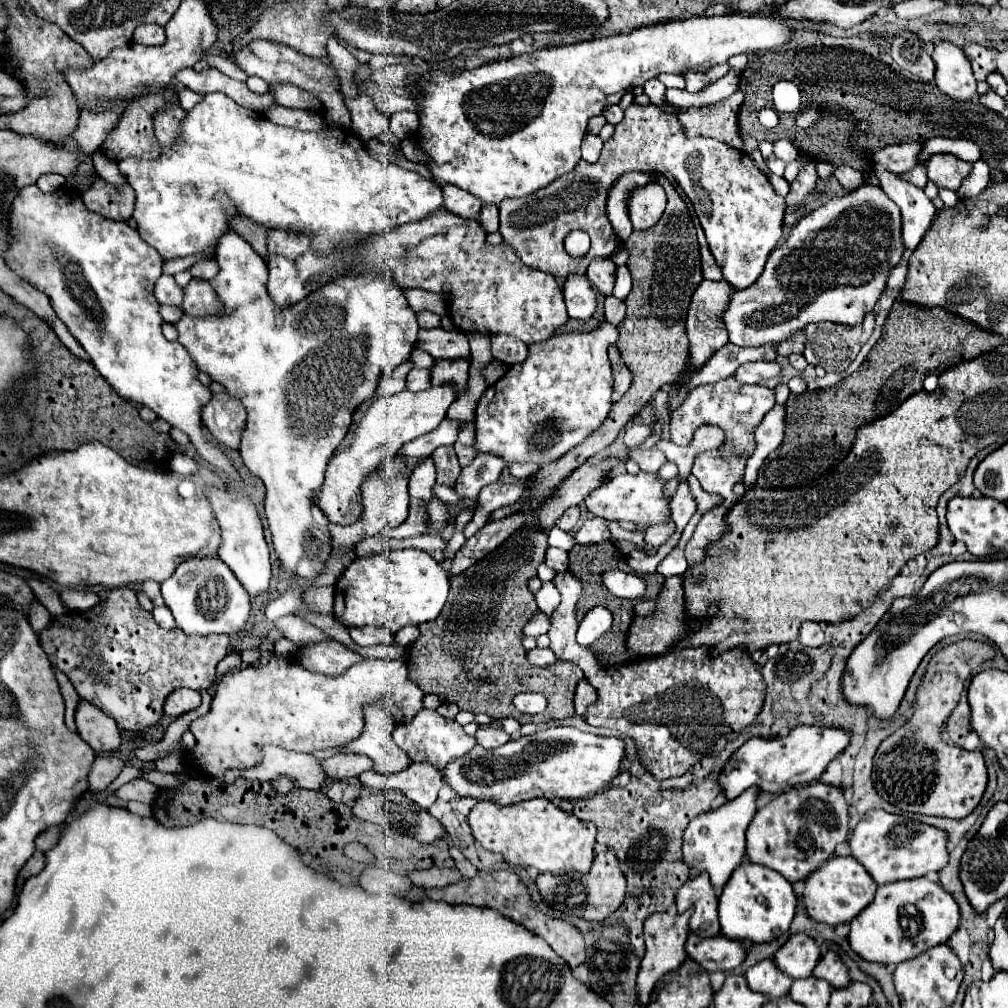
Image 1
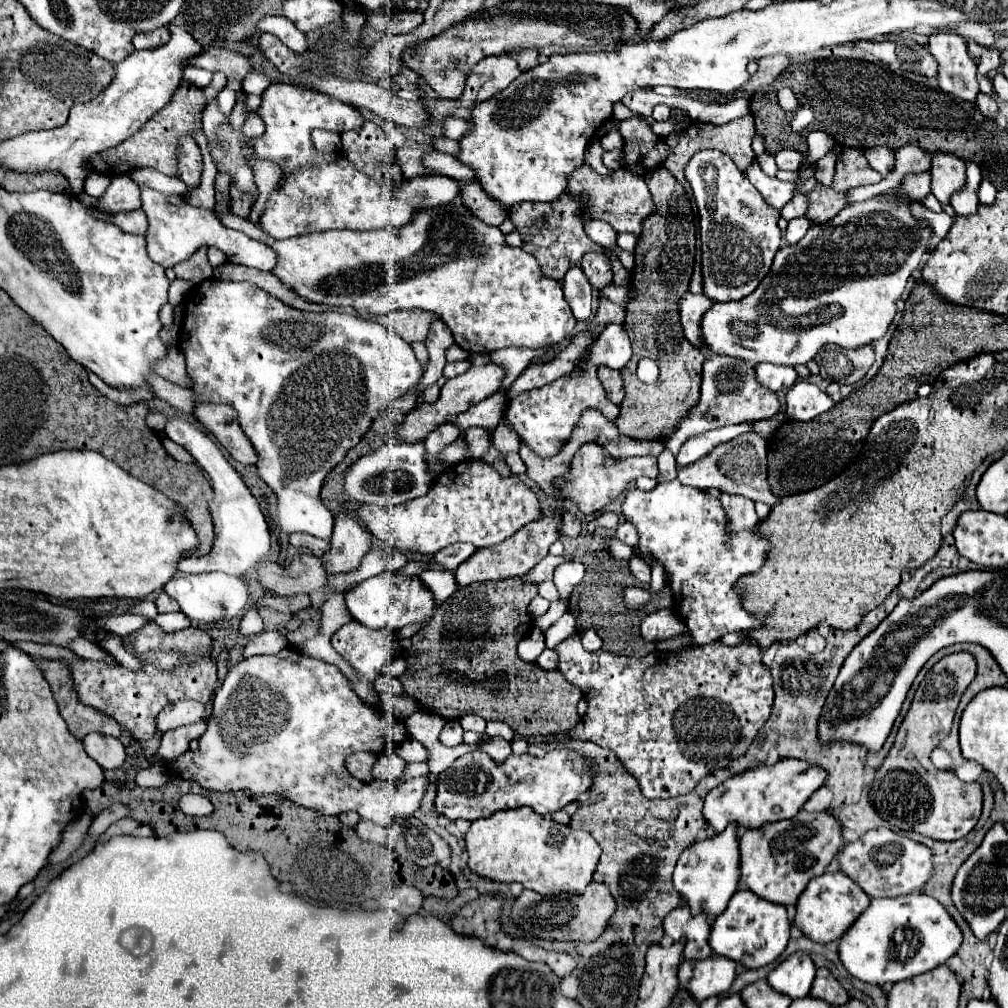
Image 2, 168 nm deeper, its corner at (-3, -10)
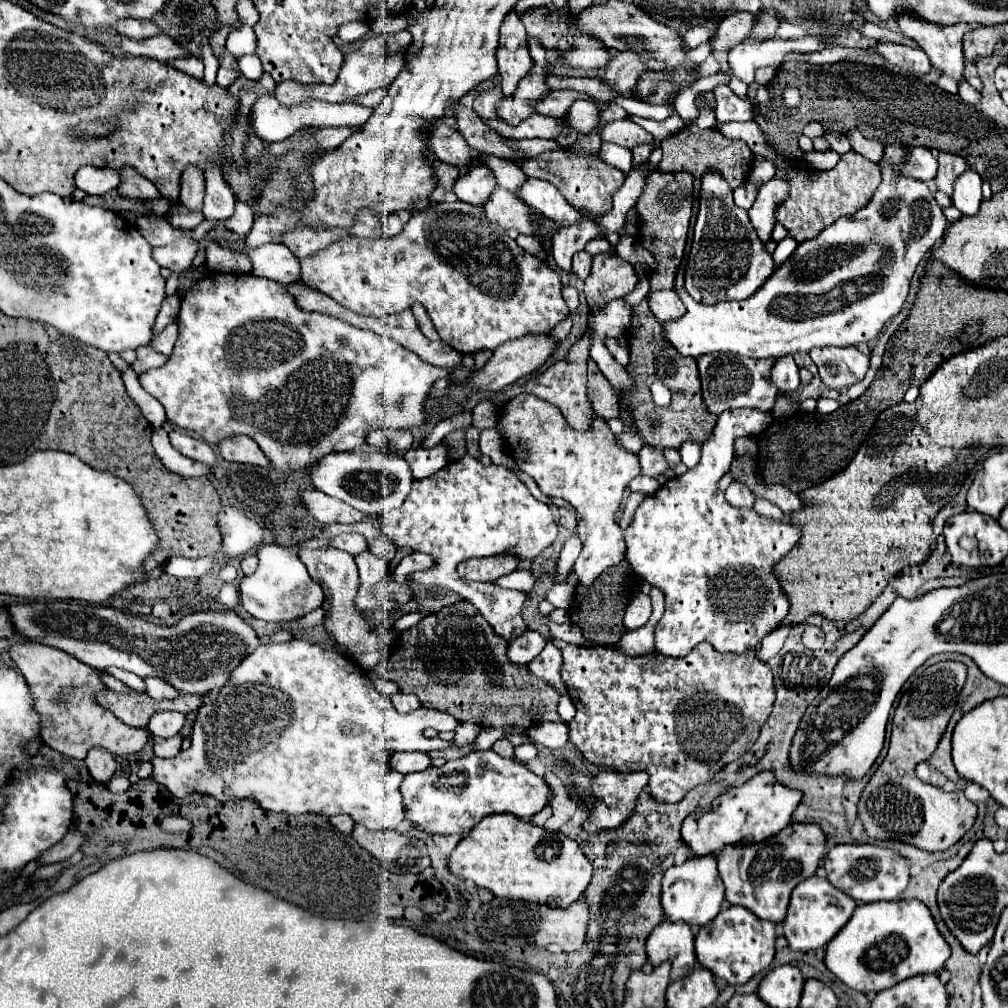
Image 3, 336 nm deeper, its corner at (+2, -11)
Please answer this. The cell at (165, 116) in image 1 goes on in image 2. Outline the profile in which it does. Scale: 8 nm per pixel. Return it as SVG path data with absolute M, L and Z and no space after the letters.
M184 135L178 141L178 177L188 185L188 189L194 189L200 183L200 173L202 173L200 147L190 135Z

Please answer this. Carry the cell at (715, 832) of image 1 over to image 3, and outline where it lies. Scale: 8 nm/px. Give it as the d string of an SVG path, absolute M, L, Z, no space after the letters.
M715 856L689 858L685 864L669 868L669 872L665 872L663 876L661 906L669 922L683 920L689 926L705 926L719 914L723 900L725 900L725 888L721 884L721 878L717 876Z

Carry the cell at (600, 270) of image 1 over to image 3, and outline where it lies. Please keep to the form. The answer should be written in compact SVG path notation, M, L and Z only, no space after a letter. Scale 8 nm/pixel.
M585 250L583 252L577 252L575 256L573 256L573 264L571 264L571 272L577 276L577 278L581 278L581 280L585 280L587 276L589 276L589 272L591 272L591 254L587 254Z

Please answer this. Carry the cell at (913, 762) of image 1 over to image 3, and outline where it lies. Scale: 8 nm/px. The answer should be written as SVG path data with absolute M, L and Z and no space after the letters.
M947 660L947 662L939 662L935 666L921 670L917 674L917 678L913 676L903 686L899 706L897 706L895 716L893 716L889 752L887 752L883 764L875 770L873 778L865 786L861 800L859 800L859 820L863 822L869 838L873 838L873 840L901 840L905 844L913 844L913 846L927 850L927 852L943 852L943 850L951 848L953 844L957 844L969 832L969 828L975 824L977 806L973 802L969 802L961 790L947 794L941 788L923 784L915 776L915 766L919 762L927 760L935 752L935 748L937 748L937 744L947 728L947 722L957 706L957 694L961 692L965 678L967 678L965 664L955 662L955 660Z

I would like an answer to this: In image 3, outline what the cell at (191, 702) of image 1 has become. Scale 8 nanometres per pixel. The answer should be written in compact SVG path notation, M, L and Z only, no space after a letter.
M157 712L151 716L147 728L153 736L161 736L161 738L171 738L175 734L181 732L181 728L185 726L185 714L181 712Z

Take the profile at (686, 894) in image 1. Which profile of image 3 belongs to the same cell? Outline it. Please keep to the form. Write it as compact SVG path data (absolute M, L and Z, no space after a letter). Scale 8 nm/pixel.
M661 922L647 938L647 960L651 966L671 962L671 980L681 980L695 970L695 946L693 932L685 922Z

